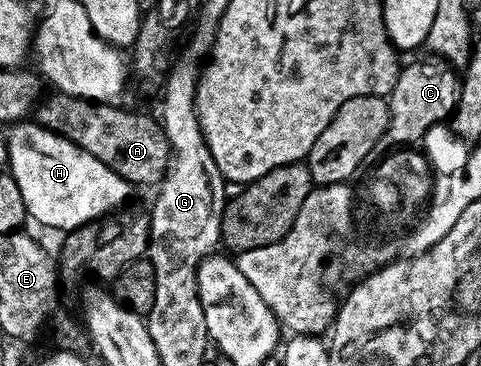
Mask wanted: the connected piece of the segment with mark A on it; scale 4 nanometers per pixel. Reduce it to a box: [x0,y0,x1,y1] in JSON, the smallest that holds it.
[34,94,169,186]

